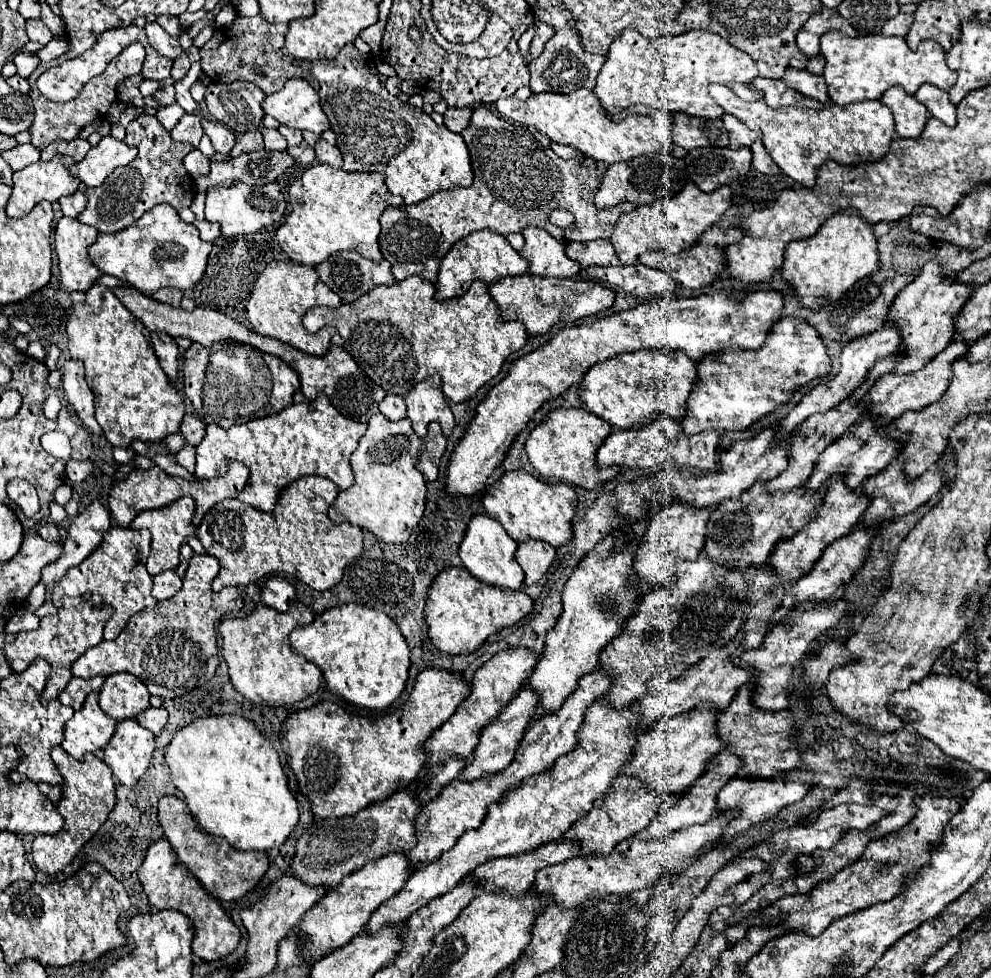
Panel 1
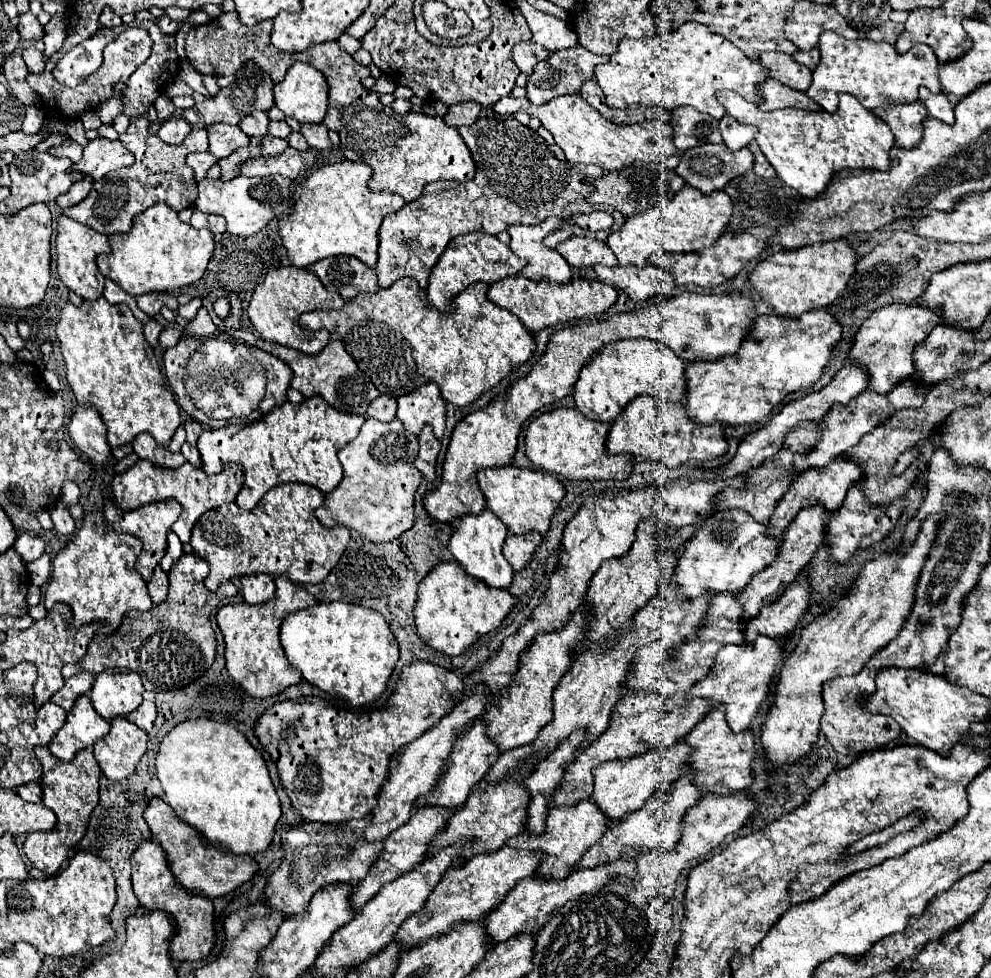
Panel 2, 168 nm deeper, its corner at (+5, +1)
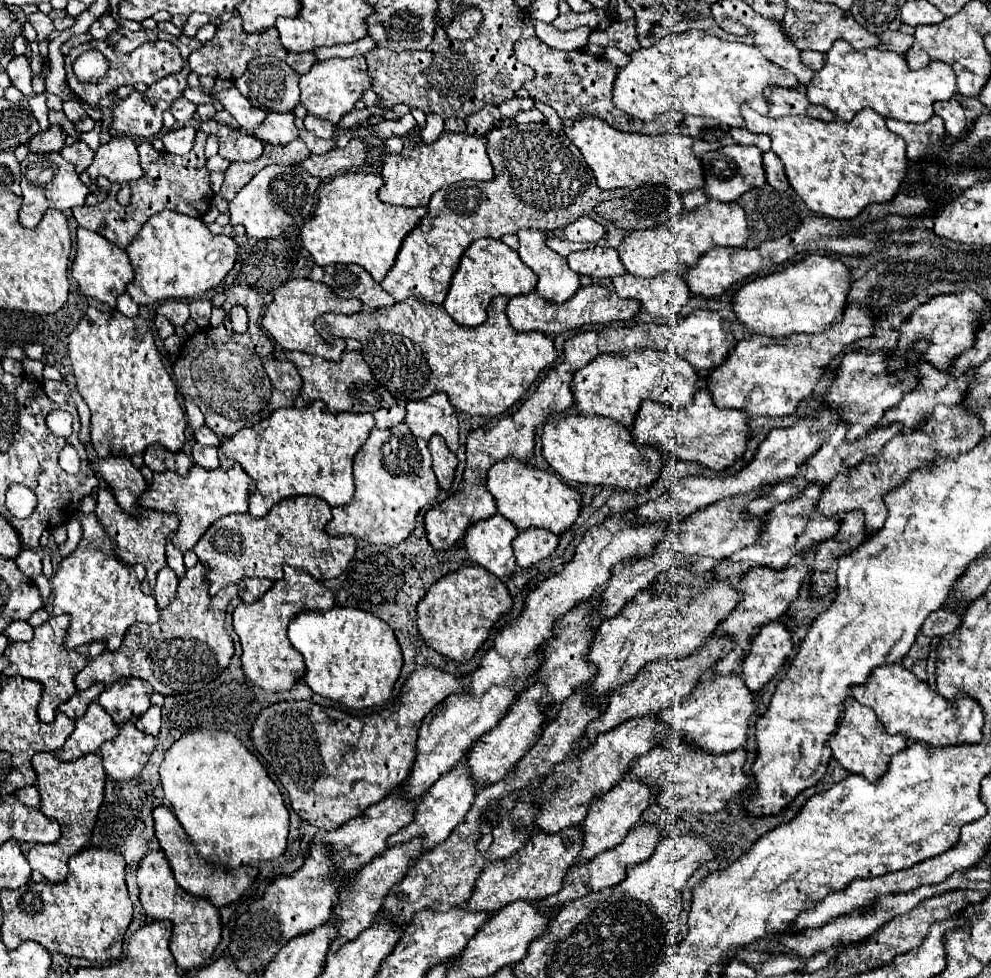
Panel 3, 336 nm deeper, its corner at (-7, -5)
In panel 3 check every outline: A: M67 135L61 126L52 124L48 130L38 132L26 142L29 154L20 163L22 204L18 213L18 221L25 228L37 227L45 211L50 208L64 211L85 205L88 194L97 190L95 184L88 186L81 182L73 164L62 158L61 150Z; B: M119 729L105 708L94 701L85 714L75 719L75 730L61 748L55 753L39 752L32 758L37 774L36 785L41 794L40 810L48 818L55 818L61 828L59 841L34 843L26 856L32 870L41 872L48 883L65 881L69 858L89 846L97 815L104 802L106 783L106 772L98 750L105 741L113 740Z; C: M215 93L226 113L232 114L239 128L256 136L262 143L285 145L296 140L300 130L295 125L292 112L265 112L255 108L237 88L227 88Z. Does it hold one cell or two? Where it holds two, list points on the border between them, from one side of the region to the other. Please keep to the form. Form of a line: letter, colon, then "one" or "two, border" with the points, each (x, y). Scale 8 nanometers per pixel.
A: two, border (29, 153), (51, 151), (58, 151), (60, 153)
B: two, border (97, 753), (85, 753), (70, 761), (63, 761), (53, 754)
C: two, border (268, 113), (260, 124), (252, 134)

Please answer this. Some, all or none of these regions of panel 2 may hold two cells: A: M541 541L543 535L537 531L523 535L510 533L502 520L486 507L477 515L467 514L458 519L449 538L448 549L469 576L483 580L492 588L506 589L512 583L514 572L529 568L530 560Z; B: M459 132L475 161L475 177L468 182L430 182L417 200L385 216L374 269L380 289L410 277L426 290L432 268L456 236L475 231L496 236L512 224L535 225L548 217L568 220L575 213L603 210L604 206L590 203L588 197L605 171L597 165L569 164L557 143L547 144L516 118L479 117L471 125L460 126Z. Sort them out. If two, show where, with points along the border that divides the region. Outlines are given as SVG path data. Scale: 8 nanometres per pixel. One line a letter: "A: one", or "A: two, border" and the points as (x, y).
A: two, border (509, 532), (501, 544), (501, 551), (514, 571)
B: one

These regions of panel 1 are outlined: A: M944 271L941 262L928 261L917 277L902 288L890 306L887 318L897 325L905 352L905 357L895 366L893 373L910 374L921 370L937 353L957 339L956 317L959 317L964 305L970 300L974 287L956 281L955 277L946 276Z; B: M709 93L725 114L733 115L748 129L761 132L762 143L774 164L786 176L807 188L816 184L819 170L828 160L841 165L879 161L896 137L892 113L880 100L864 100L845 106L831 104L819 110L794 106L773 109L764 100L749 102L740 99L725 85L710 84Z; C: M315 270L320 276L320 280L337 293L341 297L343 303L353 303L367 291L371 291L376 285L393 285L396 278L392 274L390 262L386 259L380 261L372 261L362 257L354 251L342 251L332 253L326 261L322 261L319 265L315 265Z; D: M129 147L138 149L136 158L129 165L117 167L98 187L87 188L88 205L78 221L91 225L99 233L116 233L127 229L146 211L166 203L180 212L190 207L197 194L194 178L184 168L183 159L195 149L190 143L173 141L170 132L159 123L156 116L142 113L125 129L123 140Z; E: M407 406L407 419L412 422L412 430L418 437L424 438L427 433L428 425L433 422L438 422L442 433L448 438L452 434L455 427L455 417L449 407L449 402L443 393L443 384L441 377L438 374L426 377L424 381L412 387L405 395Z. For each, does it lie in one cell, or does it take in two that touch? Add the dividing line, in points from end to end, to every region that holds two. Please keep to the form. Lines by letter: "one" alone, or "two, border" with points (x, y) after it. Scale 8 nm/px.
A: one
B: one
C: one
D: one
E: one

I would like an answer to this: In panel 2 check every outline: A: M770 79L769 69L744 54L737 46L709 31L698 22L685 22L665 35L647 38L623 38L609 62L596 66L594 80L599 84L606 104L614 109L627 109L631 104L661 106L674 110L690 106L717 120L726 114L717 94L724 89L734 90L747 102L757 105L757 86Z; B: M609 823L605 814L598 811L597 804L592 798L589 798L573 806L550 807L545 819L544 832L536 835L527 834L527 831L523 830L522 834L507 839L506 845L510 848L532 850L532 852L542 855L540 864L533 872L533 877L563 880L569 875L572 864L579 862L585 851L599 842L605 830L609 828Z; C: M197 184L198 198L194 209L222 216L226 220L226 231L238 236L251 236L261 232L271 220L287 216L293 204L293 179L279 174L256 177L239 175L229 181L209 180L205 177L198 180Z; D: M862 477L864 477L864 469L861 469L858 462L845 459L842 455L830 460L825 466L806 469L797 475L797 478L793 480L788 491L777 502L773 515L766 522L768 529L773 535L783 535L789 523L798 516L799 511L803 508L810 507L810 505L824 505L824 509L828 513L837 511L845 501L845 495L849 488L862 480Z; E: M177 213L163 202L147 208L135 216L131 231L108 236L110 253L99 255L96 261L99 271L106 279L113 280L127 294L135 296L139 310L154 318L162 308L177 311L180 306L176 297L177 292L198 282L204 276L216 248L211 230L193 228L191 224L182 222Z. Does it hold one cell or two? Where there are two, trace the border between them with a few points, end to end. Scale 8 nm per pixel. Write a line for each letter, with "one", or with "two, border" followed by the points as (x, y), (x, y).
A: one
B: one
C: one
D: one
E: two, border (175, 294), (169, 291), (148, 291), (136, 297)

